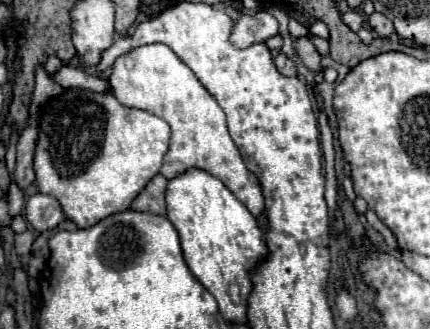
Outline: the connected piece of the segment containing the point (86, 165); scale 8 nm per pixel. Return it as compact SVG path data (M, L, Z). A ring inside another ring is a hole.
M66 90L60 98L54 98L40 116L40 138L34 156L36 184L42 194L54 196L68 220L78 228L88 228L106 216L124 212L140 190L160 172L162 158L168 152L170 126L138 108L128 108L116 100L112 92L96 94L90 90Z

